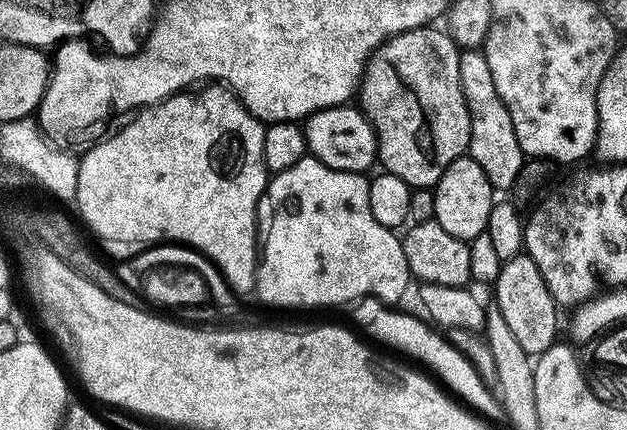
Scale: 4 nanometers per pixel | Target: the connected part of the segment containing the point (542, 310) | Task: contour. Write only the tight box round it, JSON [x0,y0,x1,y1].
[492,253,558,357]

